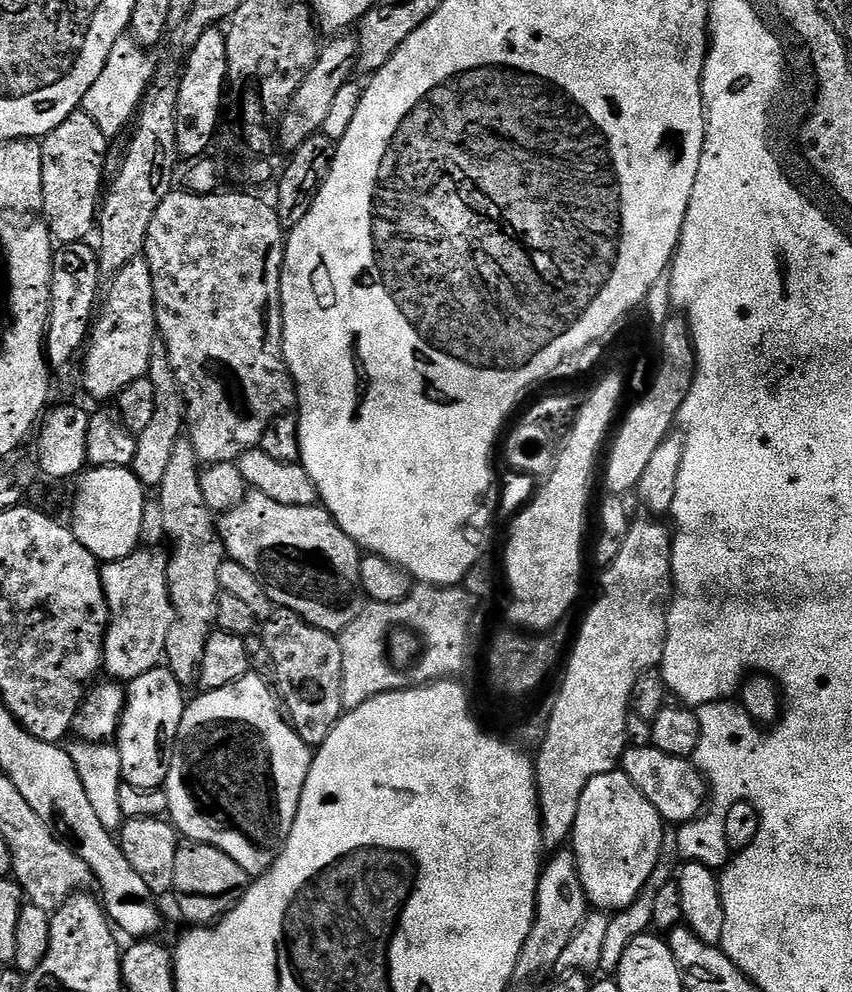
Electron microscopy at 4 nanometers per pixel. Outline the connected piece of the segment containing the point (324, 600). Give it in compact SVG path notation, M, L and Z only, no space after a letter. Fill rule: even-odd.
M252 490L234 510L219 517L218 527L227 559L238 562L238 566L246 566L246 570L262 582L273 605L289 608L310 626L339 634L366 607L366 597L360 587L362 549L336 525L336 519L327 508L282 506L282 502L273 502L271 498L266 498L266 494Z

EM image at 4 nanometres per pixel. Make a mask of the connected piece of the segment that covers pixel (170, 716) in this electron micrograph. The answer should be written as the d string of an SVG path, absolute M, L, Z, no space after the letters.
M167 666L146 670L126 688L124 713L120 715L120 730L114 747L120 752L121 781L142 790L163 788L170 774L176 739L186 703L185 685L174 678Z

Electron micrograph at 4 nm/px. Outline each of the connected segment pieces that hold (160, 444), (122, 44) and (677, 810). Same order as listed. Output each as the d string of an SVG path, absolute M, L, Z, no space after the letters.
M157 346L152 351L152 364L148 367L147 379L154 382L156 405L154 406L154 419L150 426L136 436L136 453L131 469L134 475L142 481L145 489L159 489L162 477L166 474L170 457L174 450L174 442L185 431L184 396L180 393L180 384L176 380L176 371L168 361L168 351L163 346Z
M125 34L114 42L114 50L110 50L110 58L106 58L106 66L102 66L102 74L94 78L94 86L86 90L82 110L94 118L98 130L110 138L124 127L131 125L136 120L144 97L148 95L148 88L152 85L156 75L157 61L151 60L149 49L145 48L131 35Z
M629 746L625 748L618 768L626 774L626 778L630 778L630 782L634 782L634 786L638 786L638 790L642 790L642 798L646 798L646 802L650 802L650 806L658 810L665 825L679 826L690 823L704 811L710 799L710 793L708 793L710 786L704 781L704 776L696 769L691 759L674 758L672 754L662 754L662 750L651 746L638 746L637 748Z

